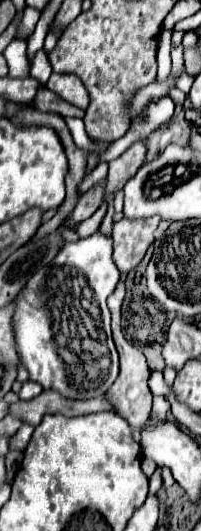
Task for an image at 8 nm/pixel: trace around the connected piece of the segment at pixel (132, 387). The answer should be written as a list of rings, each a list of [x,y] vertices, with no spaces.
[[[107,305],[109,311],[111,311],[111,327],[113,327],[113,341],[117,345],[117,351],[119,351],[119,359],[121,359],[121,373],[117,377],[117,381],[113,383],[113,387],[109,387],[107,391],[107,399],[109,403],[115,407],[115,411],[133,427],[143,427],[149,419],[149,413],[151,413],[151,401],[153,401],[153,395],[147,387],[147,379],[149,379],[149,365],[145,361],[145,355],[129,345],[121,333],[121,305]]]

